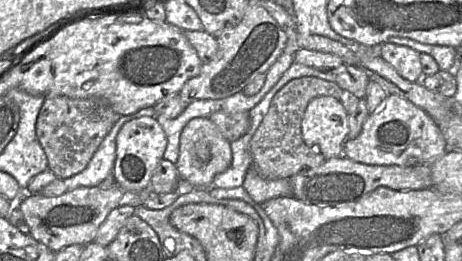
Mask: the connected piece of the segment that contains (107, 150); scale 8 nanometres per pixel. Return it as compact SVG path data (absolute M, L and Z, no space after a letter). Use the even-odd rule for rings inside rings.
M146 107L133 114L120 116L97 148L87 167L72 177L63 179L68 191L79 187L98 186L104 179L114 180L117 135L126 122L144 116L155 116L154 107Z

